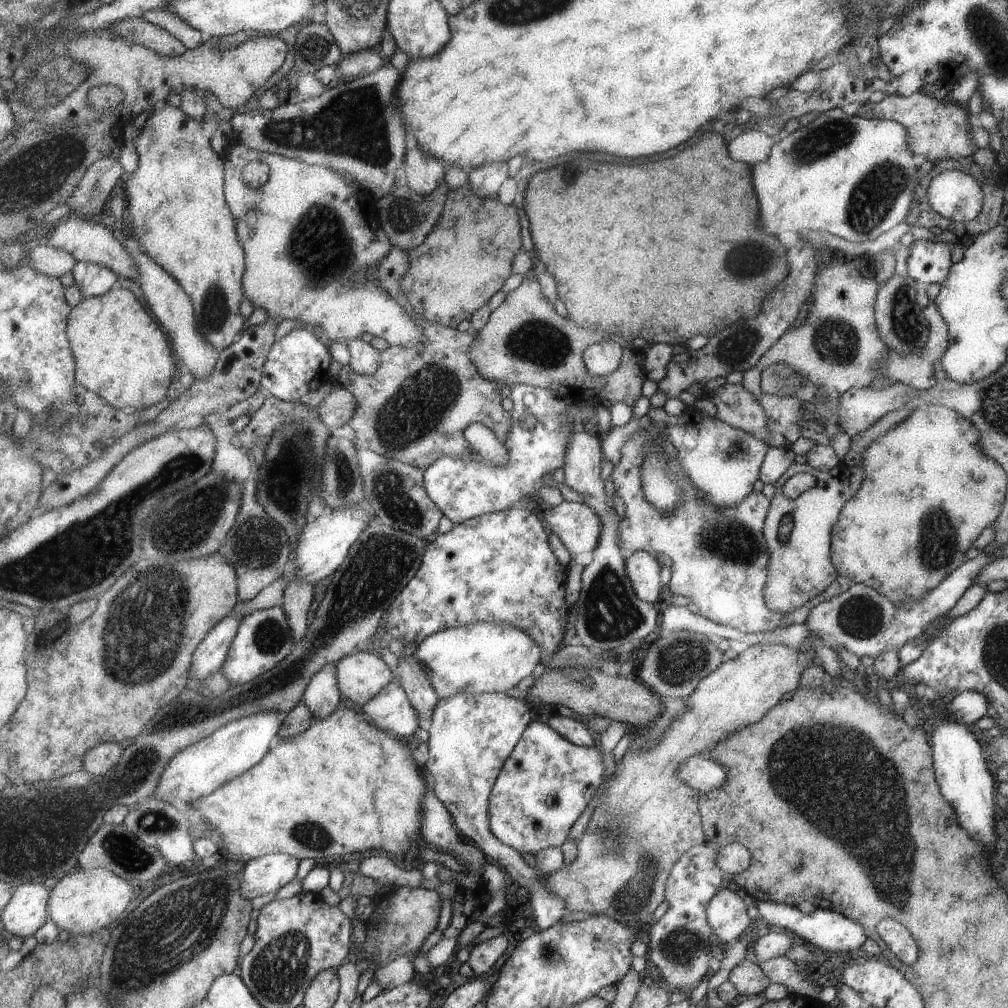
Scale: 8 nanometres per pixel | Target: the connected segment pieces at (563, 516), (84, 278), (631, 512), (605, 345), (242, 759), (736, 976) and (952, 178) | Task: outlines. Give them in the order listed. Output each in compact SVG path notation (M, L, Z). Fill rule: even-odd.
M563 501L556 507L540 507L539 512L549 533L557 533L574 556L581 552L593 553L599 546L604 524L599 513L587 503Z
M78 261L73 270L73 277L85 297L107 294L111 289L123 284L122 277L113 269L85 261Z
M651 424L630 437L622 448L621 462L611 474L615 493L626 505L626 520L623 526L623 540L619 542L622 552L630 557L634 552L647 551L651 554L666 554L672 559L669 590L692 600L692 606L699 608L699 614L713 622L735 627L744 633L770 631L774 628L801 624L807 613L819 603L841 595L853 580L837 575L835 580L817 596L811 597L794 611L782 613L766 607L763 587L769 575L766 564L770 555L762 528L765 526L769 502L761 493L751 492L737 507L719 508L714 503L699 502L700 490L683 468L679 449L664 436L664 429ZM660 437L664 441L663 451L667 455L667 466L684 488L685 498L676 509L658 509L647 497L643 488L640 465L641 443L647 444Z
M615 338L592 344L585 352L584 359L590 373L597 376L610 375L617 372L623 364L625 349Z
M271 711L260 712L256 715L233 721L227 724L227 726L220 728L217 732L214 732L213 735L204 738L201 742L184 748L170 760L170 764L167 765L167 768L163 771L159 779L158 787L156 788L156 792L159 796L155 798L165 801L166 803L175 803L180 806L213 794L218 788L240 777L244 772L247 772L265 758L265 755L273 747L273 739L279 734L281 725L281 722L279 722L279 713Z
M743 959L732 969L728 980L737 987L740 994L747 996L761 995L770 983L757 962L747 959Z
M962 170L941 171L932 177L924 192L929 206L950 221L969 222L981 210L981 186L971 174Z

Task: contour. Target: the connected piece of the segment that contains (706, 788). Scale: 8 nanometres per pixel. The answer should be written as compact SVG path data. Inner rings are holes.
M693 757L680 767L678 775L694 789L708 793L727 782L728 768L715 759Z

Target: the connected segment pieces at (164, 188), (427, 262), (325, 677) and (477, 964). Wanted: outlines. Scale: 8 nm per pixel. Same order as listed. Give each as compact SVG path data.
M168 103L154 109L154 113L146 120L144 126L140 129L140 134L135 139L136 151L138 152L140 161L137 168L128 174L126 180L125 194L128 201L126 201L128 211L132 215L133 229L135 237L139 240L140 246L143 250L150 254L165 270L168 270L187 291L187 294L194 302L195 312L198 316L198 323L200 328L203 328L205 336L215 345L220 352L224 348L231 346L237 341L242 332L247 328L246 318L241 316L241 302L245 299L244 291L244 272L246 271L246 252L243 248L242 241L238 235L238 228L230 204L226 199L226 161L216 150L211 148L209 138L203 134L203 124L195 117L189 116L181 106L176 107Z
M469 182L460 189L448 192L448 199L435 228L427 242L409 251L410 271L403 279L402 287L408 292L412 305L429 321L452 329L475 310L485 306L493 294L503 290L505 280L513 274L513 258L523 248L521 242L521 215L512 203L505 205L496 197L480 197Z
M326 664L307 687L303 702L314 712L315 721L328 719L341 704L341 689L337 678L337 665Z
M504 935L493 937L480 945L474 946L468 958L468 964L475 975L485 974L485 972L494 968L493 966L497 966L497 960L507 952L509 946L511 944Z

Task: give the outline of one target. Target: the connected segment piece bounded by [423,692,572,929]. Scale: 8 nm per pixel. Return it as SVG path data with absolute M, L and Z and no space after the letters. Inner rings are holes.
M467 693L454 694L449 699L440 699L438 707L432 718L432 725L429 730L430 739L423 747L425 756L424 765L429 777L433 782L436 795L445 804L449 812L455 817L460 832L475 845L478 845L487 856L491 856L502 865L510 876L520 886L529 890L531 909L540 929L563 921L565 916L571 914L567 901L558 894L551 892L545 884L545 878L541 877L537 868L528 866L522 854L511 848L508 844L502 843L490 827L490 796L501 774L506 758L513 752L517 743L521 740L523 733L534 720L535 709L528 700L518 700L506 696L504 693L485 693L472 695Z

